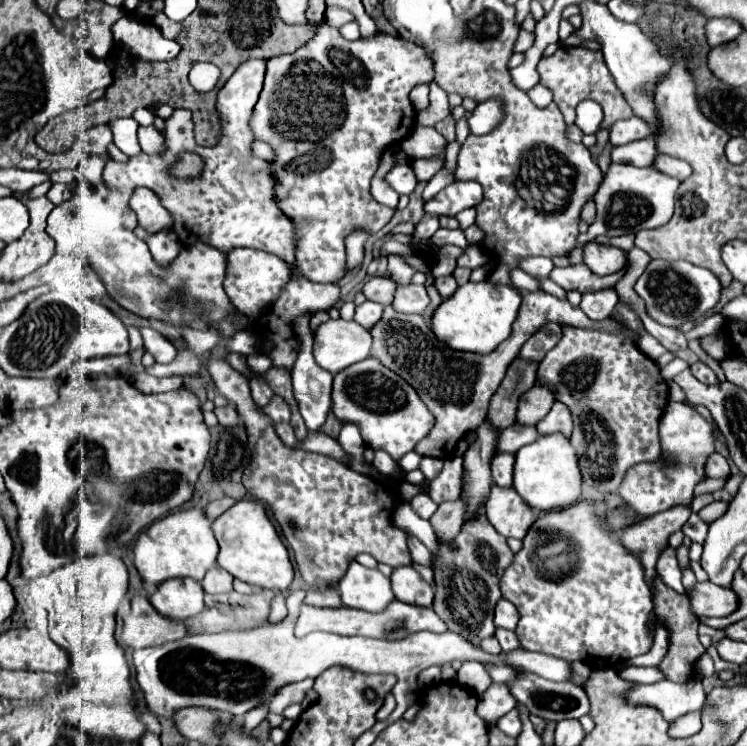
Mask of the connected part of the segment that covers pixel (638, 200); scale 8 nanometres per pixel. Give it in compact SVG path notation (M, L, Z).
M612 164L594 196L596 202L596 222L588 228L586 234L578 236L578 246L594 240L594 236L622 236L636 234L644 228L664 226L674 214L676 188L680 180L662 174L656 168L636 168L630 164Z

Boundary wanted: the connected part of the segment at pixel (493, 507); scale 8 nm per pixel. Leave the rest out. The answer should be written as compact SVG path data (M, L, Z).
M492 486L486 514L498 534L522 540L530 526L538 520L538 512L530 508L514 488Z

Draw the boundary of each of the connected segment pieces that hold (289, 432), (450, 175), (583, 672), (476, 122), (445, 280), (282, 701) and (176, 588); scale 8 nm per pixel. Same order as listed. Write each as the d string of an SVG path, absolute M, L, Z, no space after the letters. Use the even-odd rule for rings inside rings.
M274 424L274 430L276 430L276 434L280 436L280 440L282 440L286 446L294 446L294 444L296 444L294 430L292 430L290 424Z
M442 168L442 170L440 170L438 174L436 174L436 176L434 176L434 178L428 182L428 186L426 186L424 194L422 194L422 196L424 196L424 202L426 202L428 198L432 198L434 194L438 194L438 192L440 192L444 186L448 186L454 180L454 172L448 170L448 168Z
M572 662L572 672L576 672L576 680L572 680L572 682L578 686L584 686L584 684L580 684L580 680L588 680L592 668L586 662Z
M492 98L486 102L480 102L472 116L468 118L470 132L472 134L488 134L492 132L504 118L504 104L500 98Z
M442 276L442 278L436 280L436 288L438 288L438 292L442 294L442 298L450 298L450 296L456 292L458 284L456 284L454 276Z
M304 680L298 684L288 684L284 688L278 690L278 694L272 698L272 702L268 704L268 712L284 716L284 710L290 704L300 704L300 700L304 700L306 692L312 688L312 680Z
M172 578L150 596L152 606L174 620L184 620L204 608L204 588L192 578Z

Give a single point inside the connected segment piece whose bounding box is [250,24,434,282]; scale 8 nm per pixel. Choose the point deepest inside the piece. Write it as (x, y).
(324, 187)

